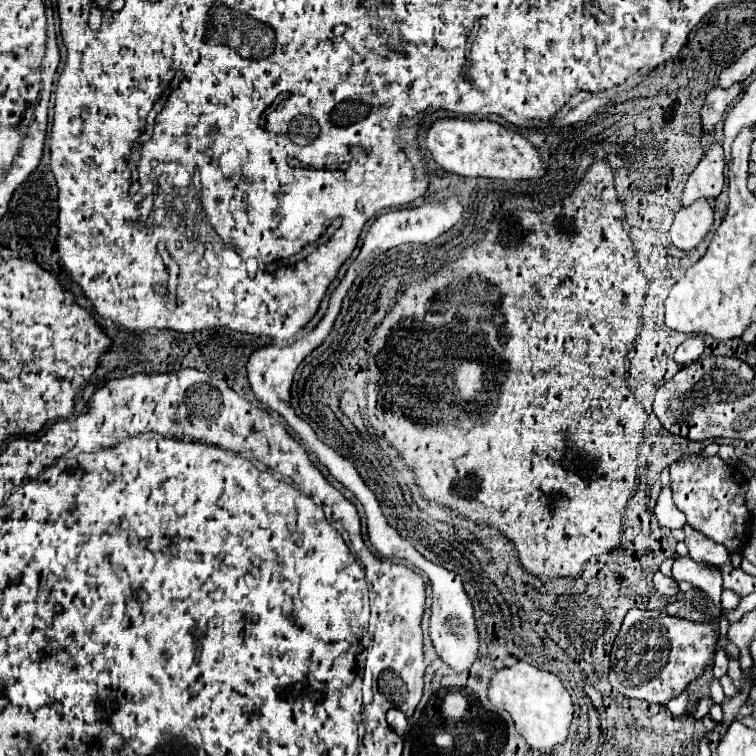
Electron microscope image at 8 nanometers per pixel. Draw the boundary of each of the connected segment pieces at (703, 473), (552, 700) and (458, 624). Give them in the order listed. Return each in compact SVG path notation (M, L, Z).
M683 456L679 462L671 464L671 490L675 506L687 516L687 524L707 536L709 540L723 544L729 552L737 552L747 544L747 526L751 514L745 506L747 482L737 476L719 456Z
M517 662L511 668L497 670L489 684L489 700L511 714L517 732L527 740L531 748L549 752L553 746L565 742L573 720L573 702L561 680L551 672L527 662Z
M435 564L435 586L433 586L433 606L431 606L431 622L429 636L439 658L457 674L471 668L471 664L479 658L479 632L473 616L473 602L463 588L463 580L459 574L445 570Z

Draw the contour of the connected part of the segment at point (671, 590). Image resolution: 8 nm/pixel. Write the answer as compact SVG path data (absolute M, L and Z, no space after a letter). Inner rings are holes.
M661 572L655 574L653 584L655 584L655 588L657 588L661 594L665 594L665 596L675 596L675 594L679 594L679 584L677 584L671 576L663 576Z

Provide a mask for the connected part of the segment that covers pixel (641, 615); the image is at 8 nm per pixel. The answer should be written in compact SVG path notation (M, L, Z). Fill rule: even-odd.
M631 608L611 650L609 682L627 698L641 698L665 706L671 698L677 698L689 682L697 680L715 664L717 648L719 628L713 624L689 622L659 610ZM641 658L651 660L651 672L649 668L643 668Z

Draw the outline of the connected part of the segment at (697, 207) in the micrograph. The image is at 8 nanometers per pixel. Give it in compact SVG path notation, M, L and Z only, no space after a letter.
M697 200L689 208L681 208L671 226L671 240L679 250L693 250L705 238L713 224L713 210L709 202Z

